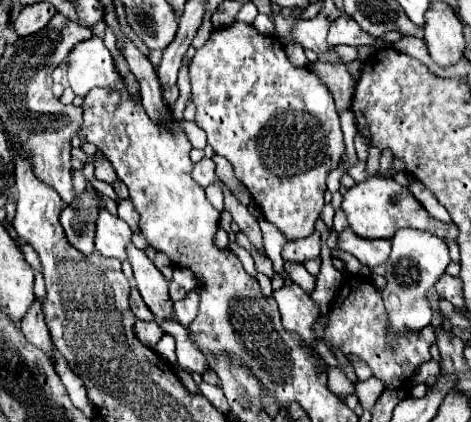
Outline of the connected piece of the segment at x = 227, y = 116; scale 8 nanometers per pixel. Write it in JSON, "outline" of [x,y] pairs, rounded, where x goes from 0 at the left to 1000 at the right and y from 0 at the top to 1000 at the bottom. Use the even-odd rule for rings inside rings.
{"outline":[[[524,52],[452,71],[435,109],[414,123],[401,180],[406,237],[418,251],[414,294],[439,313],[439,336],[452,355],[495,389],[499,417],[524,441],[558,517],[584,531],[609,569],[660,559],[669,550],[669,521],[690,488],[690,422],[715,398],[732,360],[728,313],[699,209],[656,161],[622,156],[588,90],[550,81]]]}

